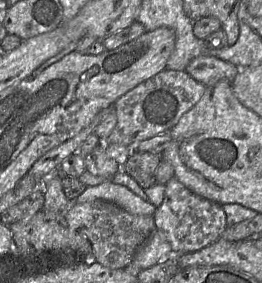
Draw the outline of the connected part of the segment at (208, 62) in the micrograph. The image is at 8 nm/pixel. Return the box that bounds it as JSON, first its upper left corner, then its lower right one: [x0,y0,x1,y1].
[185,56,241,87]

